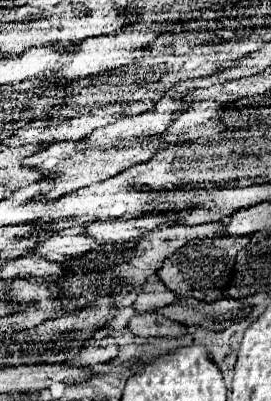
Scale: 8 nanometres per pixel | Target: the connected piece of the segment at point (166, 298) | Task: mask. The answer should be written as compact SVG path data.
M161 280L159 282L147 282L143 286L143 290L137 294L133 308L137 312L147 312L147 310L155 310L159 306L167 306L173 300L175 300L175 294L171 290L167 290Z

